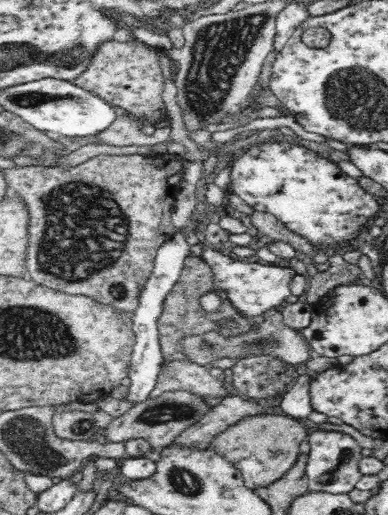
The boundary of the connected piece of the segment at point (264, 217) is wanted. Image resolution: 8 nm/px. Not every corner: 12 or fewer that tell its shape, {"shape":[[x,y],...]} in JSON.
{"shape":[[255,210],[249,220],[262,240],[283,241],[296,252],[314,253],[307,239],[287,230],[270,212]]}

